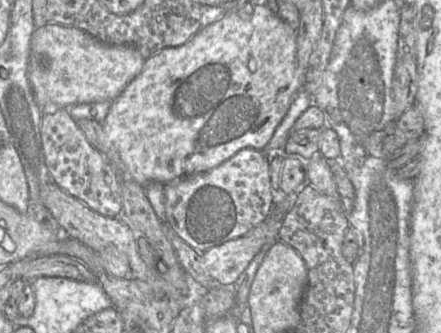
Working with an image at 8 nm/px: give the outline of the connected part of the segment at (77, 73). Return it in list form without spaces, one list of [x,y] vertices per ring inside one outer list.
[[[50,23],[35,28],[32,33],[28,80],[43,115],[48,110],[68,108],[81,103],[112,102],[141,72],[144,61],[134,46],[105,44],[79,28]]]

